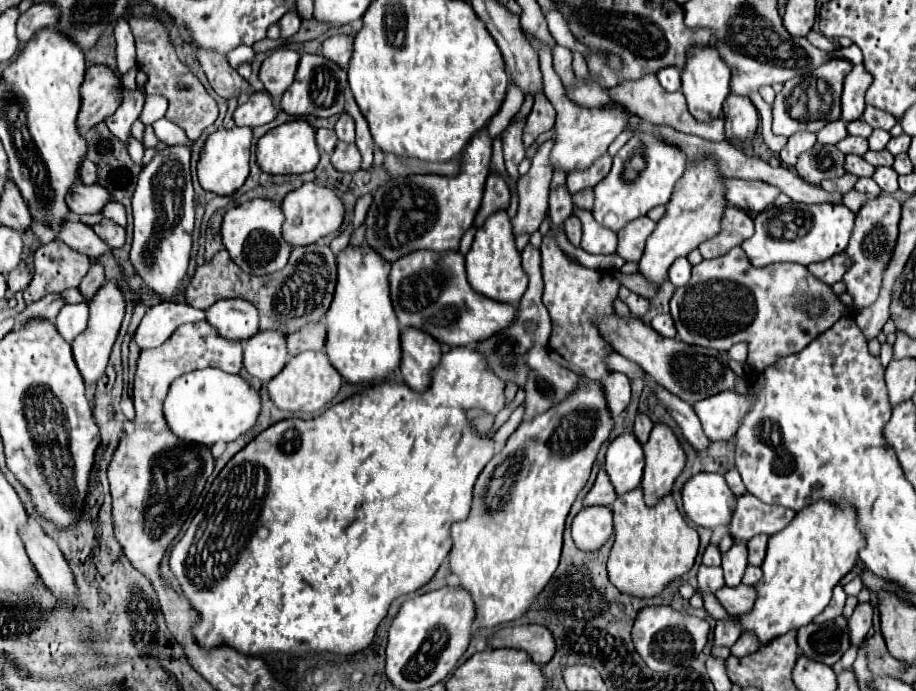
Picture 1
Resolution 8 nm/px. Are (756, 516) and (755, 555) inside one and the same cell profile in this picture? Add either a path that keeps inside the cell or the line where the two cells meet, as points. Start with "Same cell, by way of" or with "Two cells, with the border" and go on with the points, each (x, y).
Two cells, with the border (747, 542), (750, 539), (752, 539), (752, 537), (761, 534), (766, 534), (770, 536)

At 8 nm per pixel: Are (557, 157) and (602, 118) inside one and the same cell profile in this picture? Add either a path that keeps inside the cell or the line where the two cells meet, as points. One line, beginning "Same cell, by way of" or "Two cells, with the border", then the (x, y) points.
Same cell, by way of (581, 136)

